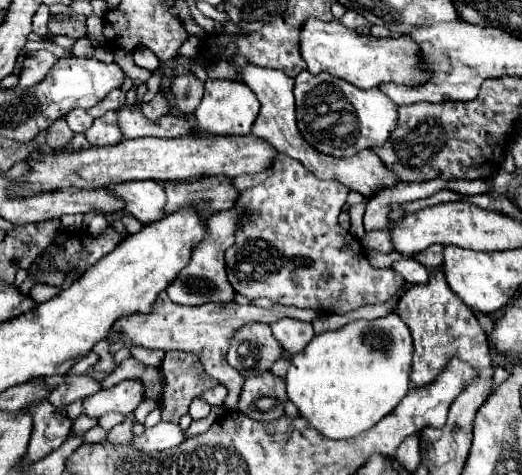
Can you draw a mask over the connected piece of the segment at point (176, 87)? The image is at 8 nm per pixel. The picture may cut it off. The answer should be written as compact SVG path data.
M188 73L188 75L178 75L174 81L172 81L172 95L174 95L174 101L176 101L176 107L182 115L190 115L196 111L196 107L200 105L202 101L202 95L204 95L204 83Z

